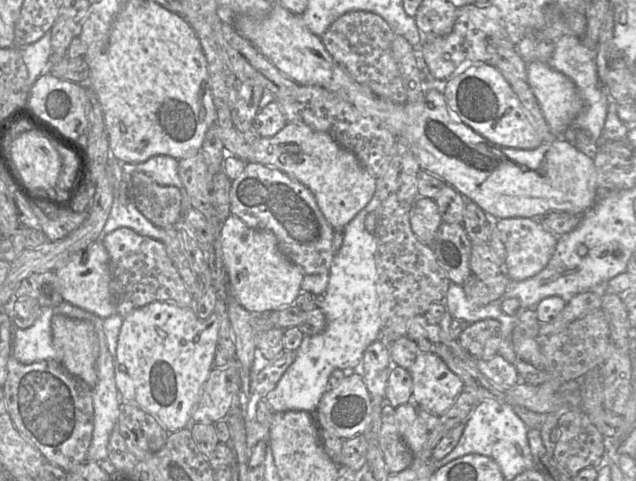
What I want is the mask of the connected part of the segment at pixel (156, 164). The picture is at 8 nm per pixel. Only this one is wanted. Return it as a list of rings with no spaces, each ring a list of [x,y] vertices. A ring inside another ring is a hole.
[[[157,155],[141,163],[121,163],[124,176],[134,172],[143,172],[162,186],[174,186],[179,189],[182,197],[182,218],[184,213],[192,208],[188,193],[178,173],[178,160],[167,155]]]

